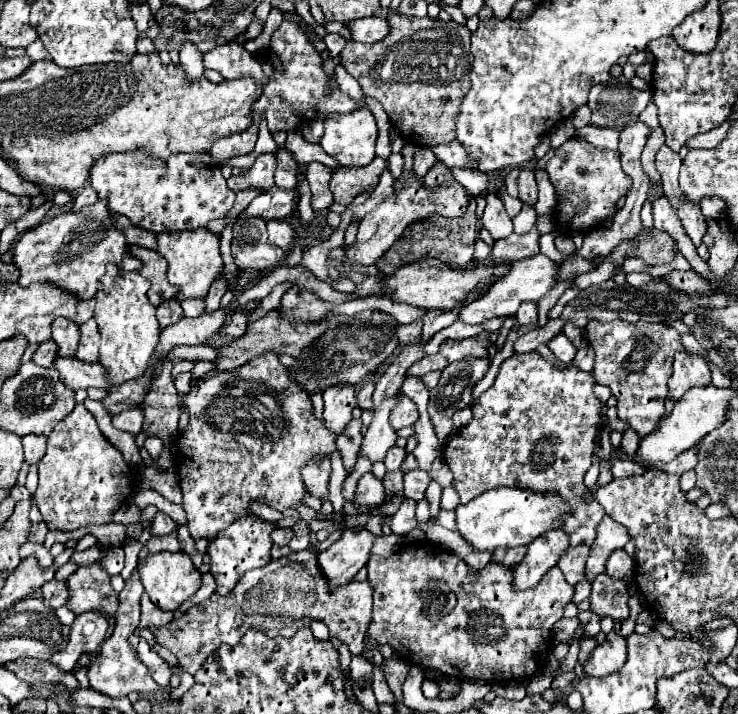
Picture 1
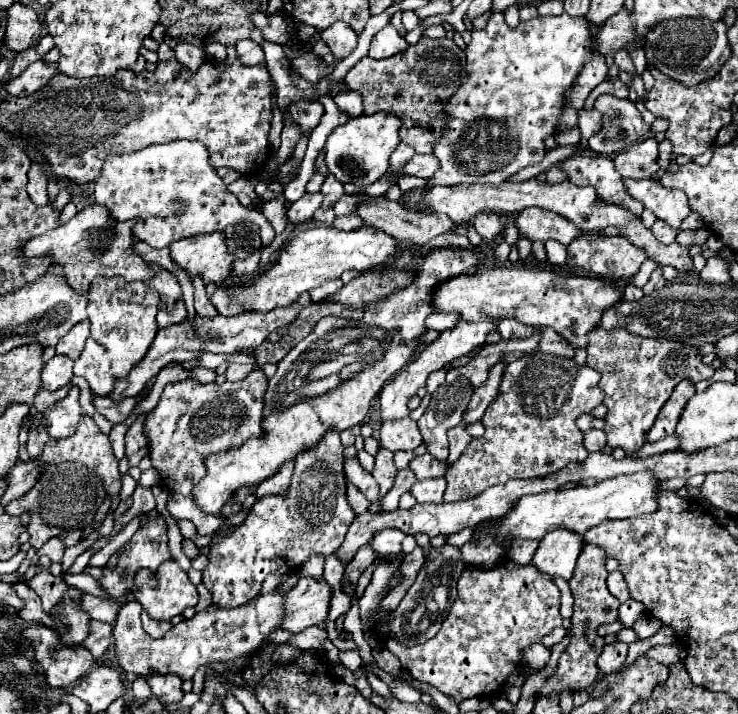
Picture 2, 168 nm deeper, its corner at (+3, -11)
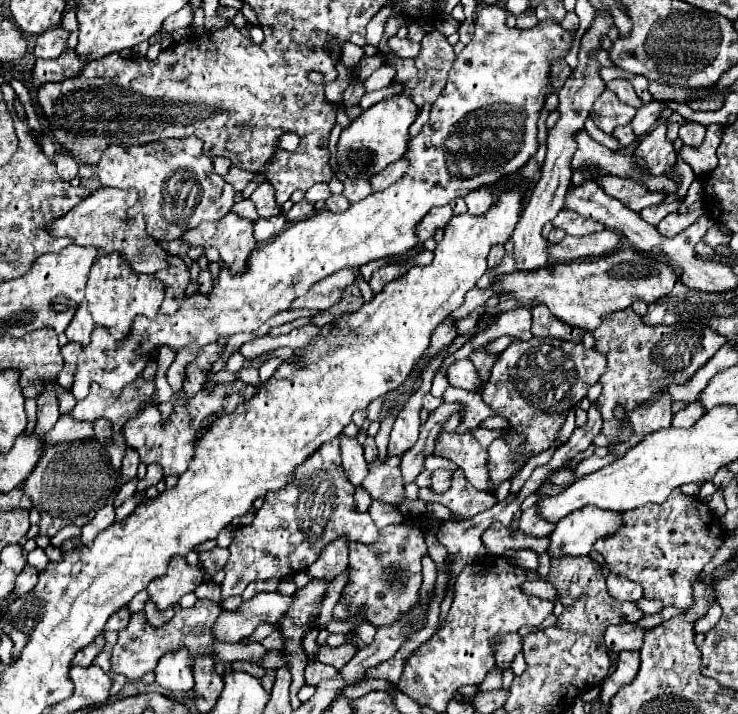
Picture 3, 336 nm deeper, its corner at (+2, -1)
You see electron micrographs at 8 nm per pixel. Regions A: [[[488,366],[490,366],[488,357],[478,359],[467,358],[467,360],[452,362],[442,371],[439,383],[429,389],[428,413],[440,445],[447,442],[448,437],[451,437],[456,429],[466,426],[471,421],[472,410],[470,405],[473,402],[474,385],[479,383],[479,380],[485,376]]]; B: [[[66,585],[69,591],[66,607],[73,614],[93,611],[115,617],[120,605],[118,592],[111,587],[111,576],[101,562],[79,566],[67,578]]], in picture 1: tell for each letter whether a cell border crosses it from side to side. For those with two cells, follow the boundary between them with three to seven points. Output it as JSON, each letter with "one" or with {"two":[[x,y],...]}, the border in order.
{"A":{"two":[[469,407],[456,410],[451,416],[453,425],[456,428]]},"B":"one"}

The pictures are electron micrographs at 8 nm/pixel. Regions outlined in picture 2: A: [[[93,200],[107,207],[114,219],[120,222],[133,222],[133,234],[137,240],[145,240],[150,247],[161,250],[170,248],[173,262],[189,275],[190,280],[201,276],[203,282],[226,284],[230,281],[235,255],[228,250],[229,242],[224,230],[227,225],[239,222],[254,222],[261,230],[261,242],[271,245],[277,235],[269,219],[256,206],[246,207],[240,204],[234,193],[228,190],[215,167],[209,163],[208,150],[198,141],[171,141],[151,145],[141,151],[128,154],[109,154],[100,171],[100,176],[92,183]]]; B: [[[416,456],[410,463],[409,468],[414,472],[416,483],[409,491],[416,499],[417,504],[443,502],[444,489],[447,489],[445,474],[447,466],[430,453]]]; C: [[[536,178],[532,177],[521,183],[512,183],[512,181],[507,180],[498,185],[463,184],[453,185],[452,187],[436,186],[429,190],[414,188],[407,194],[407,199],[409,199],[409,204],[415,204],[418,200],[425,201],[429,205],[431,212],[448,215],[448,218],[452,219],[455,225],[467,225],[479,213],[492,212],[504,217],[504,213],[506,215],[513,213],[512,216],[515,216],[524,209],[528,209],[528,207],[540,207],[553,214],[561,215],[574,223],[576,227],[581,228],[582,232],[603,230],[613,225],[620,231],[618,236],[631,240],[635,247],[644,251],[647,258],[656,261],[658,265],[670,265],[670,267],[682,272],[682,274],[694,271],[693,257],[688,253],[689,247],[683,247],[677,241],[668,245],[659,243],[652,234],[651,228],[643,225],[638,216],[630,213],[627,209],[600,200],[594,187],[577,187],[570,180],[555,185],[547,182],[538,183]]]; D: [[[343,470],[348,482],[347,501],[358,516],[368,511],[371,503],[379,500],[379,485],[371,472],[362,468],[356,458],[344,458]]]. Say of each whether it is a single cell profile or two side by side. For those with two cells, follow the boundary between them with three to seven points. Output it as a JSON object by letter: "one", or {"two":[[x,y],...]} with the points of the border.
{"A":{"two":[[222,230],[180,238],[169,246]]},"B":{"two":[[444,476],[433,476],[417,480]]},"C":"one","D":{"two":[[348,483],[354,485],[371,502]]}}

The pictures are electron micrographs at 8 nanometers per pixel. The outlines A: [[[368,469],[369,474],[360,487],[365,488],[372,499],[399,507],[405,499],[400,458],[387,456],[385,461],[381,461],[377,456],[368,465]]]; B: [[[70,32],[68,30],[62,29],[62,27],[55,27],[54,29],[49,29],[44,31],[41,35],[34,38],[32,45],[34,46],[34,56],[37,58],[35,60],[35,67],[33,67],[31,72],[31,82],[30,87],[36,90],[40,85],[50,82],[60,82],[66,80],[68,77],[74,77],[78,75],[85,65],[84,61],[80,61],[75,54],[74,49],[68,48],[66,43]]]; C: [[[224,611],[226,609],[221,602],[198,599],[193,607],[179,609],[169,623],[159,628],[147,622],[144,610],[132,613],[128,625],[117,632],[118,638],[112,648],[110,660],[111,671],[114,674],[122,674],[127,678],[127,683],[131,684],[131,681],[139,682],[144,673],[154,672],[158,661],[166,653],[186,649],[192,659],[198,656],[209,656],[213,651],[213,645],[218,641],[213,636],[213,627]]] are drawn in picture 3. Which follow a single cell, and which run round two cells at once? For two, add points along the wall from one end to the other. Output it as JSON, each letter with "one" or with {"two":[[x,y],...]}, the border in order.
{"A":"one","B":{"two":[[67,48],[59,56],[37,58]]},"C":"one"}

